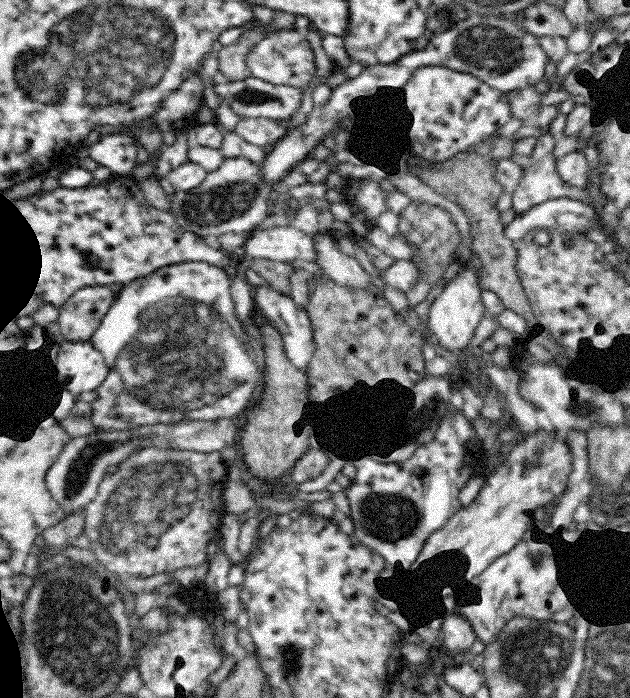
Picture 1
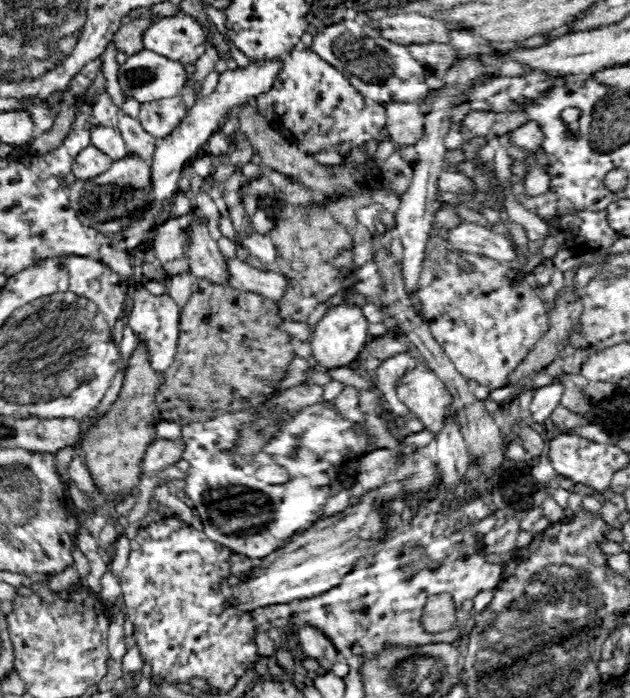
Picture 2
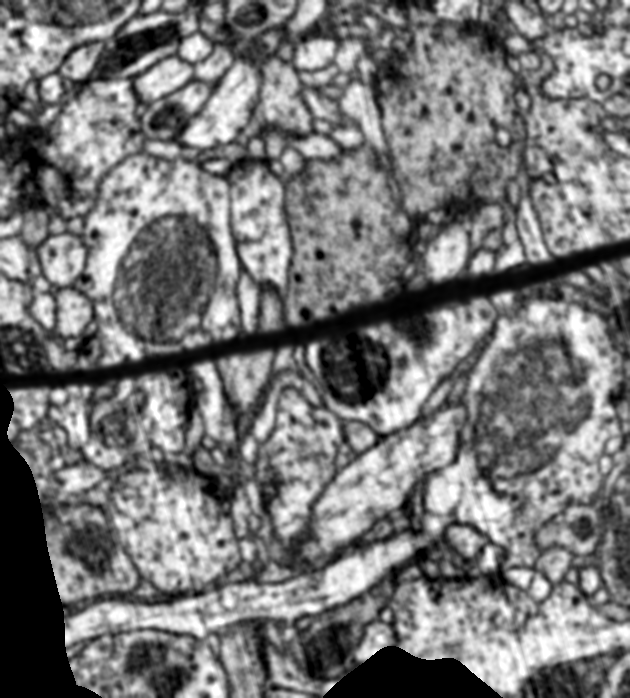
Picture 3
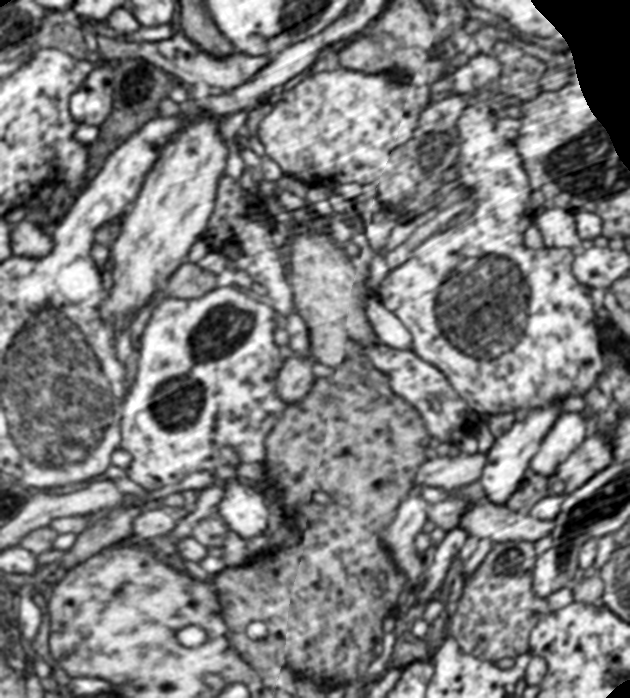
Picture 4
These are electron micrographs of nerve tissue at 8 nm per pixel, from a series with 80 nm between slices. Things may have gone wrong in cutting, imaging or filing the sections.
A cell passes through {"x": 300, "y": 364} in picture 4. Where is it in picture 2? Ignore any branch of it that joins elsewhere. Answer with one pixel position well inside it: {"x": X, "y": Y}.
{"x": 165, "y": 454}

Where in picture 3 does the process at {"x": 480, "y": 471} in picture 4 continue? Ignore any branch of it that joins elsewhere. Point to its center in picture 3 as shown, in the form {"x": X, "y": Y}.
{"x": 310, "y": 146}

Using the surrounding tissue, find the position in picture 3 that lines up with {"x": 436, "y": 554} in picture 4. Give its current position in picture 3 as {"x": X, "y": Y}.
{"x": 327, "y": 63}

